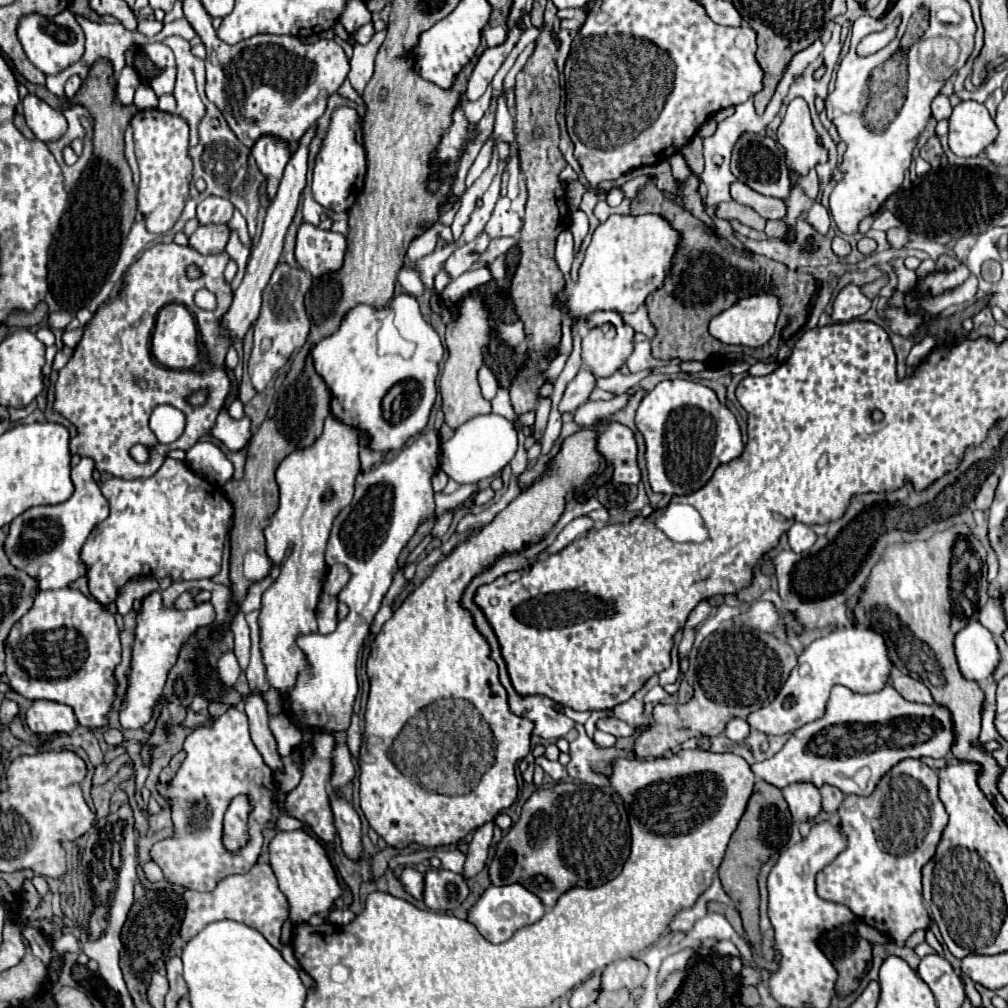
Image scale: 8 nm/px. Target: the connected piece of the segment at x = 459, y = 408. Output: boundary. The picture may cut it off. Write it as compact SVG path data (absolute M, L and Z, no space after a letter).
M471 290L461 306L457 320L453 320L447 326L445 332L445 344L449 350L449 356L443 366L441 374L441 396L443 396L443 412L445 412L445 422L455 430L463 422L471 420L473 416L479 414L489 414L491 404L481 396L479 382L477 382L477 372L485 364L485 348L489 348L489 306L485 302L485 296L479 290Z

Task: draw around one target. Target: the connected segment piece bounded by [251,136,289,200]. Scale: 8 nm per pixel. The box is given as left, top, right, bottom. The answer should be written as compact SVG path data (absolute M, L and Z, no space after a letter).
M263 136L251 150L257 168L263 172L265 180L265 194L267 200L273 200L277 186L281 182L283 170L289 162L289 144L285 144L283 140L273 140L271 136Z

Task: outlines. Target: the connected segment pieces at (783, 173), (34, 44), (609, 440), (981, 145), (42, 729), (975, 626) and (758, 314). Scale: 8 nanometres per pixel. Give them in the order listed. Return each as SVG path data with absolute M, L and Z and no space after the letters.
M759 134L741 136L733 146L731 172L735 174L737 180L741 180L743 184L747 184L749 188L757 190L763 196L771 196L779 200L789 198L791 180L789 180L789 168L785 162L785 150L769 136L759 136Z
M65 10L65 12L61 12L53 18L45 18L45 16L39 16L39 14L29 14L29 16L21 18L17 34L19 34L19 40L23 44L23 50L25 50L27 58L31 60L31 64L37 66L47 76L63 72L65 68L69 68L71 64L81 60L83 50L85 50L83 30L77 24L75 14L71 10Z
M611 422L601 428L597 436L597 452L615 466L613 480L617 480L619 484L641 482L641 472L637 466L637 442L627 426Z
M961 102L953 108L949 124L949 148L957 156L979 156L999 130L987 108L979 102Z
M35 700L27 710L27 726L35 734L69 734L75 730L77 720L69 706L51 702L51 700Z
M977 620L957 632L955 656L961 674L973 682L987 680L999 664L999 650L993 634Z
M759 294L759 296L749 296L739 300L733 308L721 312L715 316L709 324L709 332L721 340L723 344L743 344L743 346L763 346L771 340L775 332L775 322L779 316L779 300L769 294Z

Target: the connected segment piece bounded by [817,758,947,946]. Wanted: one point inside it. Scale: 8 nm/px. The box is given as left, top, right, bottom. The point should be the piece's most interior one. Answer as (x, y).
(878, 878)

